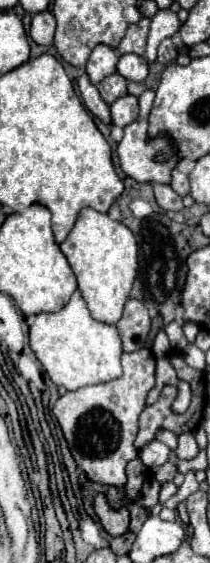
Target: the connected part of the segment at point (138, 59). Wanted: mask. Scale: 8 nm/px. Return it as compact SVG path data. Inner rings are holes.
M122 54L118 60L118 72L132 82L142 82L148 76L148 60L138 54Z

